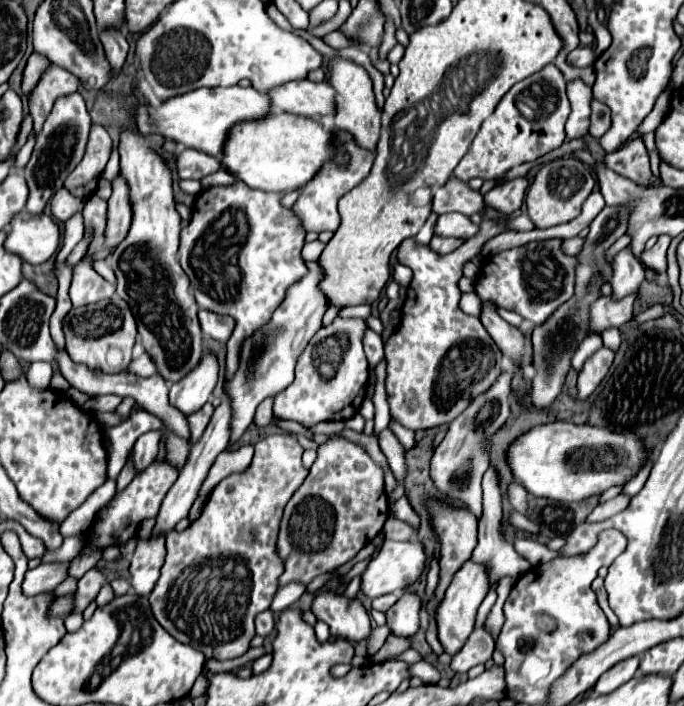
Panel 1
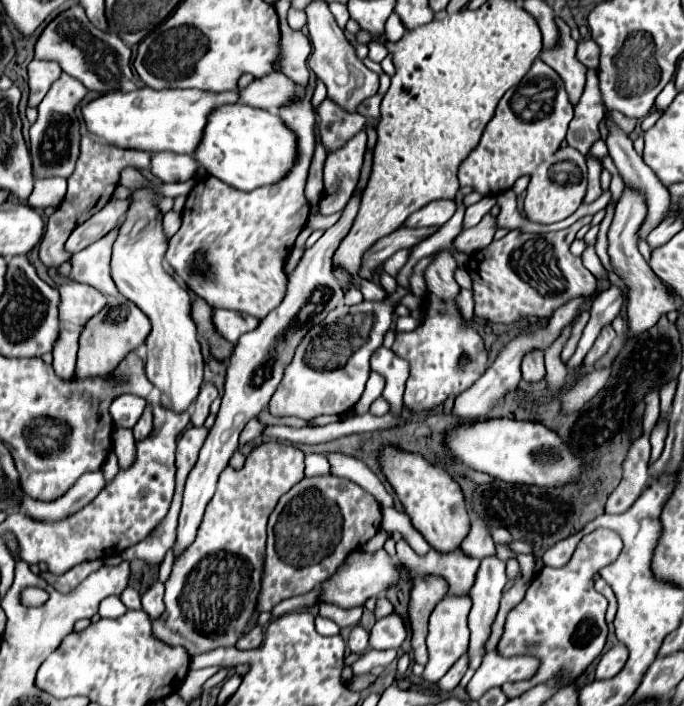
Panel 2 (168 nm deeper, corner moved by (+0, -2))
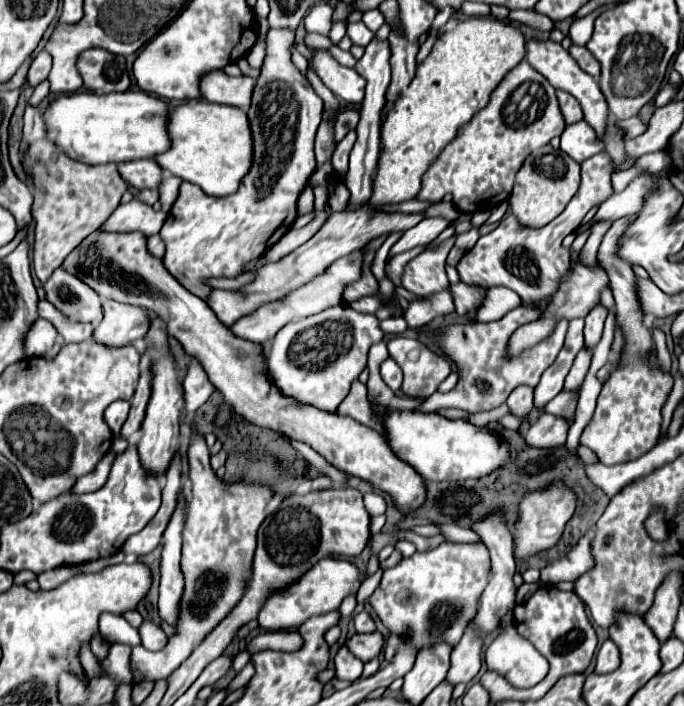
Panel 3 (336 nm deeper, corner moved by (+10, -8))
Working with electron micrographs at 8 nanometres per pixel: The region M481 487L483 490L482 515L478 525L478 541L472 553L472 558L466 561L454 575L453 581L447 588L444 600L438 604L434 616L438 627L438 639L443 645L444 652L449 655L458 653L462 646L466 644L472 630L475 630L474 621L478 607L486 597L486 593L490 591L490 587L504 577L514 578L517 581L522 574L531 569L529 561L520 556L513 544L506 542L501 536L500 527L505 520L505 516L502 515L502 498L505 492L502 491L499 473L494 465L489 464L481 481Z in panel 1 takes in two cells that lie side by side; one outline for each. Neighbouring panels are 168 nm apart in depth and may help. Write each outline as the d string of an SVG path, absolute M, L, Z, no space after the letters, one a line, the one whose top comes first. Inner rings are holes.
M489 464L481 481L481 487L483 490L482 515L480 516L478 525L478 541L472 553L471 561L490 566L492 585L504 577L514 578L517 581L522 574L531 569L531 566L527 559L524 559L524 557L516 552L513 544L506 542L501 536L500 527L504 524L503 520L505 520L505 516L502 515L502 498L505 492L502 491L499 473L494 465Z
M466 561L454 575L453 581L450 582L447 588L444 600L438 604L436 610L438 639L442 643L444 652L449 655L455 655L466 644L468 636L475 630L474 624L476 614L480 603L486 597L486 593L490 591L492 582L490 580L490 566L474 561Z

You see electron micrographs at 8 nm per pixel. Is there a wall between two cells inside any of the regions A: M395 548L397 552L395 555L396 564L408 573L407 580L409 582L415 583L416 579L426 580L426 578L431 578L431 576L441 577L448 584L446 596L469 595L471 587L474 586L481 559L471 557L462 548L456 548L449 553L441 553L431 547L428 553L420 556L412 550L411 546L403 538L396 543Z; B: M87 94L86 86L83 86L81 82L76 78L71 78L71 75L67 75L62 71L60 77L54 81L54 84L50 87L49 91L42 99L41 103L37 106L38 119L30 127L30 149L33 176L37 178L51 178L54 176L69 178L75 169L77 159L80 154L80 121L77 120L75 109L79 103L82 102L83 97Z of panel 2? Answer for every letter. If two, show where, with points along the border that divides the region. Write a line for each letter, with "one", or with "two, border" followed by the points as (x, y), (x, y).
A: one
B: one

